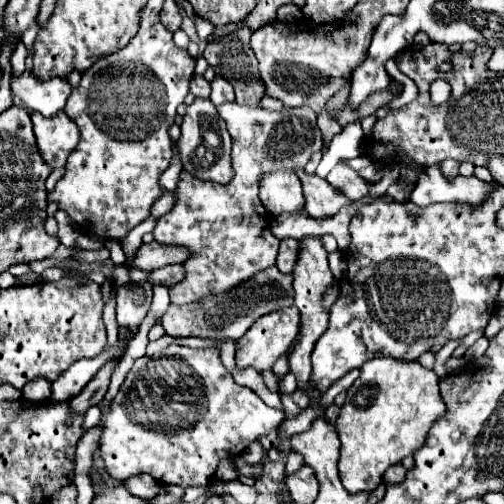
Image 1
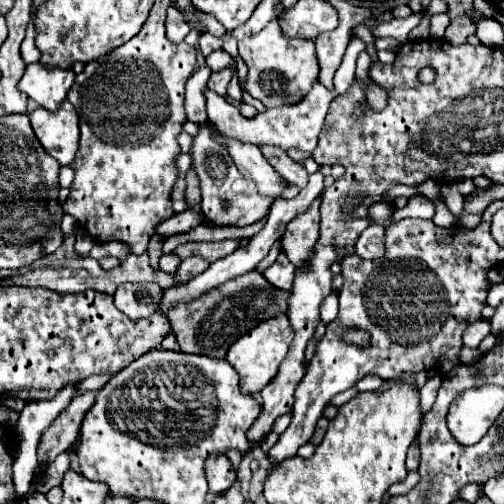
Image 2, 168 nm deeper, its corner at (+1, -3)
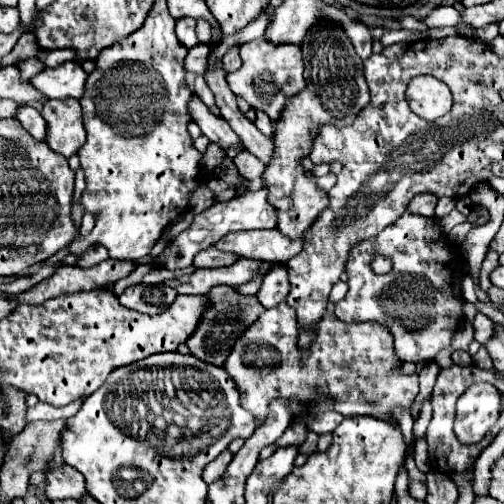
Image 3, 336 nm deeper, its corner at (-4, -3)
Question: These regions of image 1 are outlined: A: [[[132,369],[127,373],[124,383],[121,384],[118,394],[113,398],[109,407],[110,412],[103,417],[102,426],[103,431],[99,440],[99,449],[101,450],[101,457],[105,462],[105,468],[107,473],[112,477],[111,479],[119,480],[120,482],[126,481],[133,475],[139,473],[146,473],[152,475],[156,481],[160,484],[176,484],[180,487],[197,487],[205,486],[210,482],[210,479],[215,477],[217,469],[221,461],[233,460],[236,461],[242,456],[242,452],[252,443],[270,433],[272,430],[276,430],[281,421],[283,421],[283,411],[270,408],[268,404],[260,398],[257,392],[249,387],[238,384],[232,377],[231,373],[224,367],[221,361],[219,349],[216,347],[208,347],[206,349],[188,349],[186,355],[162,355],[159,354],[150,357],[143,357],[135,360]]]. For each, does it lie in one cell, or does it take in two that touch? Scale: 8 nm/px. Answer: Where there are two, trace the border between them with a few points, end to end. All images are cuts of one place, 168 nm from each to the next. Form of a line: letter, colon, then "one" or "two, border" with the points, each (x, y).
A: one

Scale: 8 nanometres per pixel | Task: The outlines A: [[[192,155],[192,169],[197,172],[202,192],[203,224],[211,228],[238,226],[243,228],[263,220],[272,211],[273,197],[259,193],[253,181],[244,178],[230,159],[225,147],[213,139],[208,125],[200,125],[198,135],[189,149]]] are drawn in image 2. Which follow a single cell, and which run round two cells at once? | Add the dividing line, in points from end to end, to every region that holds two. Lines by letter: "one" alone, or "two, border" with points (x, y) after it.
A: one

